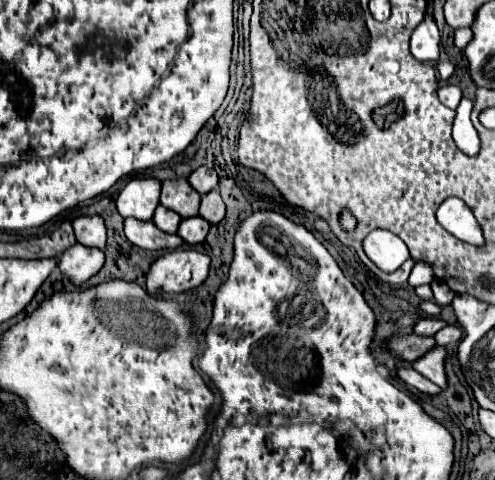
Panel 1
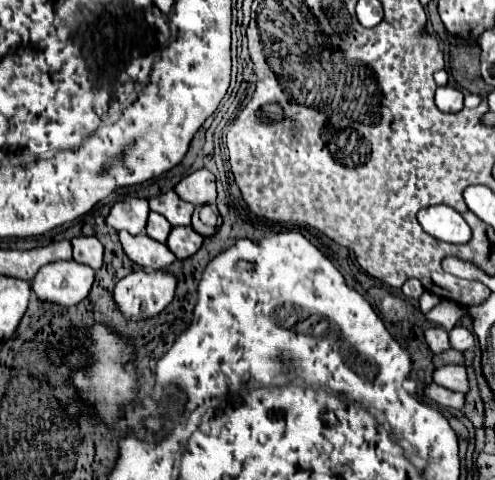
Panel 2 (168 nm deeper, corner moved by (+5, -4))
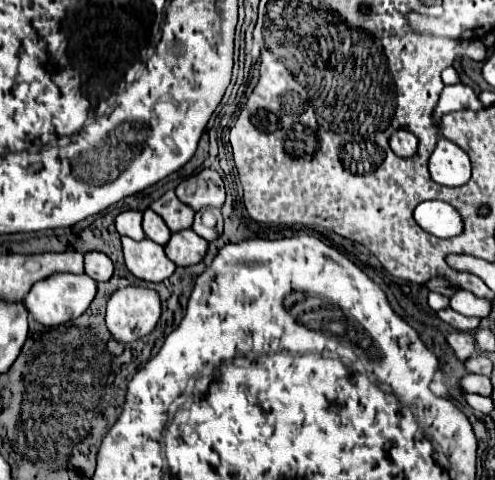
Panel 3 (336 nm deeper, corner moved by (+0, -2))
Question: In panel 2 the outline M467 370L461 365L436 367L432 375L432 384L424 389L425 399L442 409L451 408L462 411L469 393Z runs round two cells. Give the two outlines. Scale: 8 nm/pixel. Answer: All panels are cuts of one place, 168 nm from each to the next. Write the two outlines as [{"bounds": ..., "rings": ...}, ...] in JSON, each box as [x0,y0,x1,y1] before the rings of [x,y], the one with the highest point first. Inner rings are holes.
[{"bounds":[432,364,470,395],"rings":[[[449,364],[436,367],[432,375],[432,381],[442,388],[467,395],[470,390],[467,376],[465,366]]]},{"bounds":[424,382,466,411],"rings":[[[432,382],[424,389],[425,399],[435,403],[442,409],[451,408],[462,411],[466,401],[466,394],[453,392]]]}]

